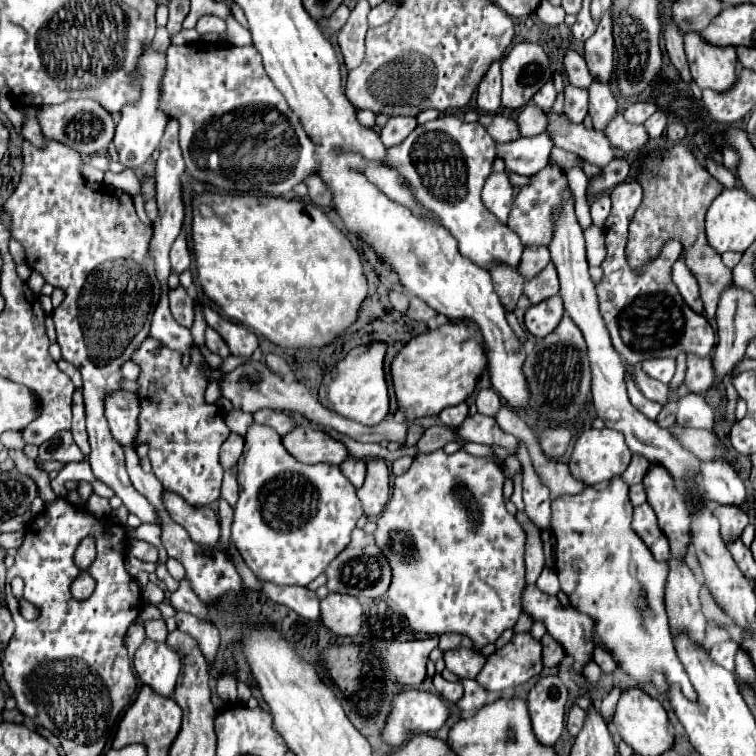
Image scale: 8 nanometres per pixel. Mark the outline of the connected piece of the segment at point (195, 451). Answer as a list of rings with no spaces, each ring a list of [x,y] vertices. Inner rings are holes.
[[[147,337],[131,355],[139,365],[137,399],[141,413],[137,417],[135,447],[147,443],[149,459],[155,477],[167,491],[181,495],[189,505],[209,505],[219,499],[223,469],[219,465],[219,449],[229,437],[229,427],[221,407],[205,401],[209,377],[205,373],[207,361],[197,345],[191,347],[189,365],[183,365],[183,355]]]

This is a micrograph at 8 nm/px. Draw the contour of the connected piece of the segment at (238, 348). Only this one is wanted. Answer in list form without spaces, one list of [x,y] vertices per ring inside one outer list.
[[[205,307],[205,321],[209,327],[213,327],[223,337],[223,341],[231,349],[231,355],[249,359],[253,355],[253,351],[257,349],[257,335],[253,331],[249,331],[247,327],[221,317],[217,311],[213,311],[209,307]]]

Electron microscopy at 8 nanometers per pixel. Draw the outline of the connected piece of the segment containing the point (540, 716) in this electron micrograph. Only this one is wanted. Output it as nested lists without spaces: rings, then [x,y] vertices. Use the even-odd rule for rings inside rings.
[[[559,675],[541,677],[529,691],[529,715],[533,731],[543,745],[555,745],[565,727],[567,687]]]

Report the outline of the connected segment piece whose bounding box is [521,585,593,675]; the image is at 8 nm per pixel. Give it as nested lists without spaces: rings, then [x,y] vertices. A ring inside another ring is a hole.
[[[527,585],[523,589],[523,613],[527,613],[533,621],[539,621],[545,625],[547,635],[551,635],[569,657],[573,657],[573,671],[577,675],[583,675],[585,665],[593,659],[593,641],[591,641],[591,631],[593,631],[593,621],[585,617],[583,613],[577,613],[571,605],[561,605],[557,597],[545,595],[537,589],[537,585]]]

